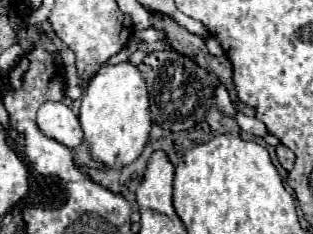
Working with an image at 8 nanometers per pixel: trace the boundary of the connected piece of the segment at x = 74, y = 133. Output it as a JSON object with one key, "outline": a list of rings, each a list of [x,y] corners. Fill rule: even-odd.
{"outline":[[[45,102],[37,112],[37,126],[45,136],[69,148],[77,148],[79,144],[83,144],[79,118],[63,102]]]}

